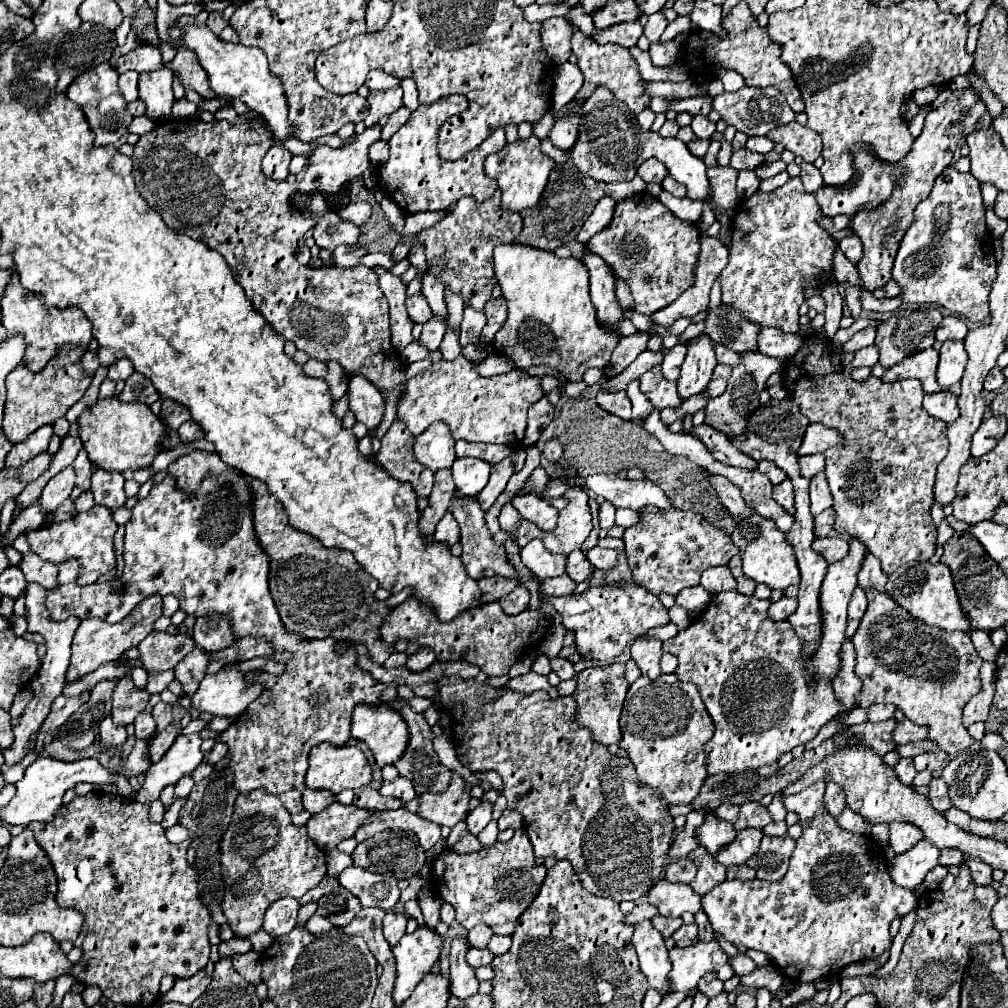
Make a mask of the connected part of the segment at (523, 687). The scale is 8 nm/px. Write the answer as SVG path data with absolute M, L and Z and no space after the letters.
M533 671L510 679L504 687L524 694L531 694L539 689L543 689L548 692L552 699L559 697L557 688L549 684L547 677Z

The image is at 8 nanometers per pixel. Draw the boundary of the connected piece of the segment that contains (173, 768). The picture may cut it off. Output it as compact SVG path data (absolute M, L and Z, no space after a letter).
M180 734L180 738L176 738L176 742L170 746L164 758L152 764L150 770L146 772L146 782L136 794L136 802L150 804L158 800L164 786L176 784L184 774L194 772L194 768L202 762L200 744L202 744L200 734L192 736Z

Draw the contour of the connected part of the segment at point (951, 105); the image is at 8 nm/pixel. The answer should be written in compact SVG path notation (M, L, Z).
M972 88L954 90L940 108L936 108L934 112L926 116L924 130L914 140L912 154L908 154L904 162L896 164L896 166L904 166L908 174L904 174L904 178L900 180L900 186L896 186L892 198L884 206L880 206L880 210L872 210L872 212L862 210L860 214L856 214L856 218L852 218L852 228L856 230L856 234L860 236L864 244L864 256L856 266L860 272L860 286L864 290L874 292L888 284L888 280L892 278L892 266L894 266L900 240L914 220L912 216L914 208L928 198L934 186L934 180L952 162L954 150L960 144L960 140L964 140L974 130L988 130L990 126L992 126L992 116L988 114L986 104L980 100L980 96Z

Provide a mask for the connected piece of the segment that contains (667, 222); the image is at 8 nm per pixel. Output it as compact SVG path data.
M638 192L616 204L612 222L594 234L586 248L598 254L616 278L622 278L636 300L636 312L652 316L672 304L694 284L696 262L700 256L700 230L692 222L676 218L658 198Z

